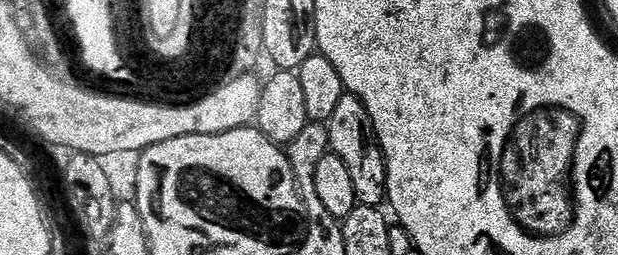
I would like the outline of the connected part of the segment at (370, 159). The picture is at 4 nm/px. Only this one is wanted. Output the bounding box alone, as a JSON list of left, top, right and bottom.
[328,94,388,207]

